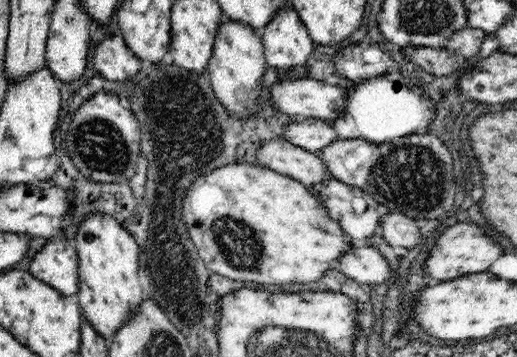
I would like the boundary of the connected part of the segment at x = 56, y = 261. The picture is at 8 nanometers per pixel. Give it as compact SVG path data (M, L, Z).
M66 239L55 243L48 241L46 246L33 257L29 272L64 296L69 297L79 291L78 251Z

